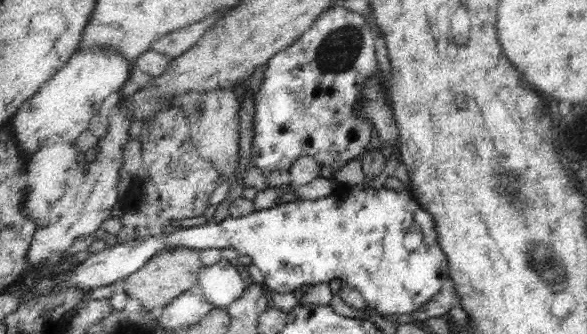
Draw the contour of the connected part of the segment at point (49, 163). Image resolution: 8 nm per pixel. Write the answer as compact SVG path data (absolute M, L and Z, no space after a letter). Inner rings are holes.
M71 141L46 145L30 154L27 162L27 210L37 224L36 230L57 222L67 212L84 183L87 163L86 156L77 151L75 142Z

